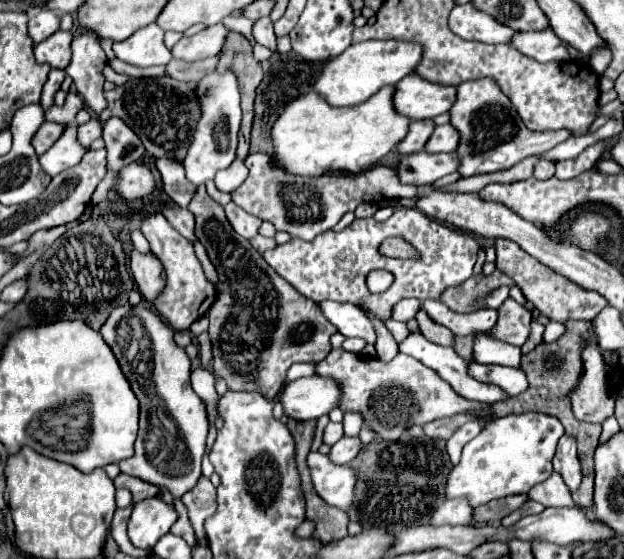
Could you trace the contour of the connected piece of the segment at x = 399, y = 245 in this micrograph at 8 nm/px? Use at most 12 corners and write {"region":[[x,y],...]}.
{"region":[[386,240],[380,252],[388,256],[416,256],[404,240]]}

